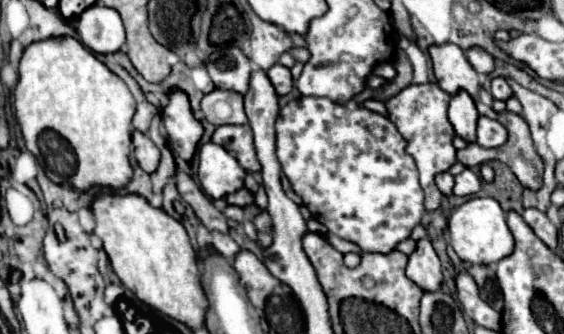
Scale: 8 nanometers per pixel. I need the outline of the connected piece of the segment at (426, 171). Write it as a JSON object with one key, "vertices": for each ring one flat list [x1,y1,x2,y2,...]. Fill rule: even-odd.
{"vertices":[[430,83,430,101,416,101,424,93,416,87,406,87,402,89,394,99,386,103,390,121,398,127,402,137,408,143,408,153,414,157,416,167,420,171,420,185,426,195,426,209,434,211,440,207,442,193,434,185,434,175,448,171,450,165,456,163,456,149,452,145,452,137,456,135,450,121,448,121,448,105,450,105,450,95,442,91,436,83]]}

